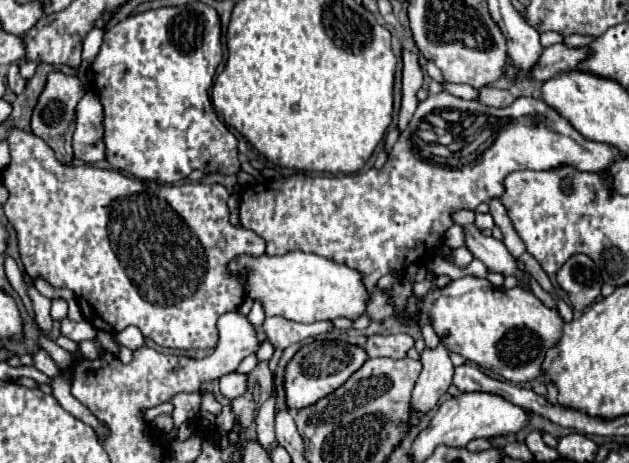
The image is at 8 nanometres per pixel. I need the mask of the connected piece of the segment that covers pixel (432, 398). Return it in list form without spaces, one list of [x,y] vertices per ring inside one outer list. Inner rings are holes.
[[[442,339],[436,345],[436,349],[426,347],[420,359],[424,369],[412,391],[412,413],[410,413],[412,425],[418,425],[418,419],[424,413],[428,413],[438,403],[438,399],[448,391],[454,373],[450,351],[442,343]]]

